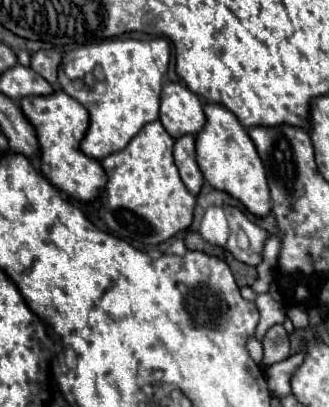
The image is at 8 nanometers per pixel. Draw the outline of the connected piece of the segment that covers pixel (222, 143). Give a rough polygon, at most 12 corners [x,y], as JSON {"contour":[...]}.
{"contour":[[205,105],[205,181],[267,217],[265,167],[237,117]]}

